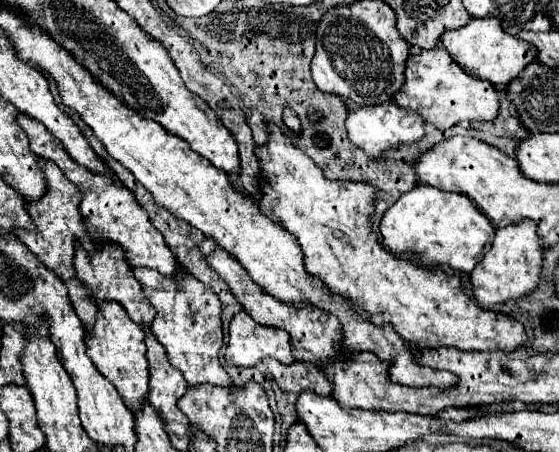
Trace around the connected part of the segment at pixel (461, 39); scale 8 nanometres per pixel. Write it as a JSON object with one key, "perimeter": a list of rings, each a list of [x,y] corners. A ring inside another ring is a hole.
{"perimeter":[[[495,17],[471,19],[465,27],[447,31],[441,37],[441,45],[453,55],[453,61],[471,77],[491,81],[493,85],[509,85],[529,63],[537,61],[535,45],[507,35]]]}

